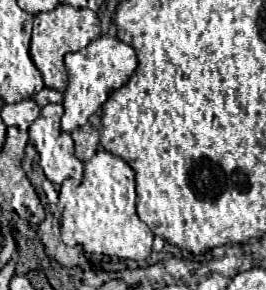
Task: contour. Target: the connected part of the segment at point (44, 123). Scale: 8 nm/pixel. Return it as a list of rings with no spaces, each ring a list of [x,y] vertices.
[[[61,104],[43,106],[39,118],[29,126],[29,142],[39,152],[41,168],[53,184],[63,184],[67,178],[81,182],[83,162],[75,158],[73,140],[59,126],[61,116]]]

